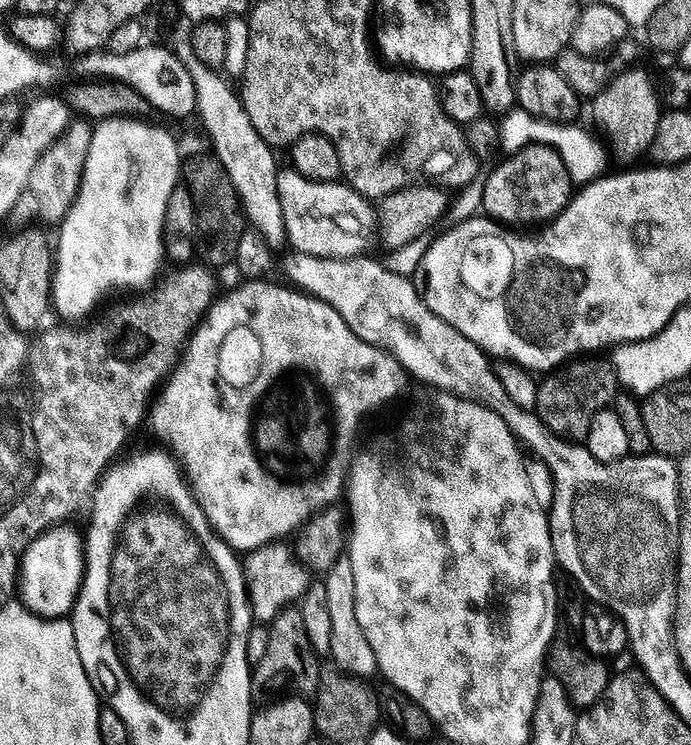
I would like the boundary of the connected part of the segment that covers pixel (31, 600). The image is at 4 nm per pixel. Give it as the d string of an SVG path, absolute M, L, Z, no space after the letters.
M59 526L43 533L24 554L20 566L18 596L24 605L44 620L62 620L71 617L72 608L80 596L84 582L85 557L72 556L72 532L68 526Z

